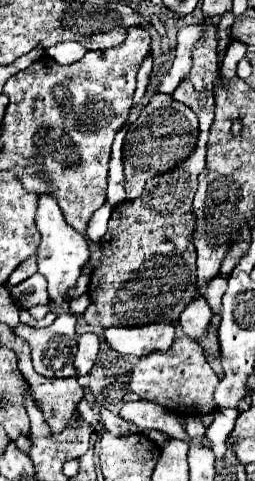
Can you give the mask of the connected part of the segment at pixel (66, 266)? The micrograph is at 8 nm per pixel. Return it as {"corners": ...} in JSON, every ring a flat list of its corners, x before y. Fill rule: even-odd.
{"corners":[[40,196,38,198,38,210,36,210,36,226,42,234,40,246,36,250,36,264,38,272,48,282,48,298,50,304,62,306,68,298,68,292,76,288,76,282,82,274,82,266,88,262,88,244,82,234,72,230,72,226,66,224,56,200,52,196]]}

